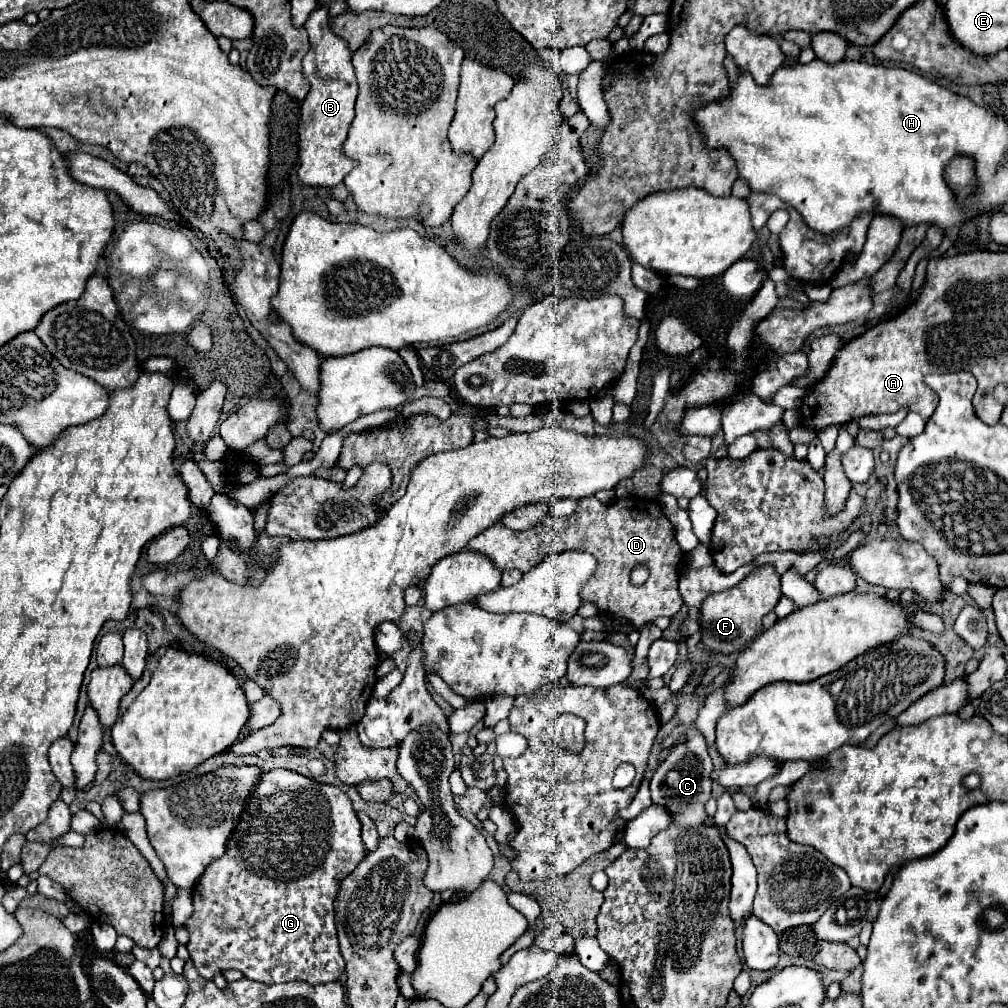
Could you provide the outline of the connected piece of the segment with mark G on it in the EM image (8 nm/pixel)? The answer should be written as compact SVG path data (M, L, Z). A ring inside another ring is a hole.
M292 770L264 772L250 798L246 810L226 844L226 854L214 860L192 890L194 912L184 928L190 934L188 952L206 980L224 970L240 970L246 978L280 984L304 980L308 984L334 982L344 972L344 958L338 948L334 926L334 900L340 880L352 872L366 856L360 836L360 822L352 802L338 786L326 786Z

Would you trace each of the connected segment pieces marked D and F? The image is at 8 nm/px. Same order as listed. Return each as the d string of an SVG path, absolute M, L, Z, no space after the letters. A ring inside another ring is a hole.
M594 496L584 498L570 516L564 518L552 514L552 530L512 532L510 528L504 528L500 522L496 522L470 540L468 548L486 554L500 570L520 568L522 572L536 566L536 562L548 556L548 552L588 552L598 560L598 570L580 592L582 600L594 604L604 616L626 620L636 630L660 616L674 616L682 606L678 580L684 552L676 542L672 522L662 512L662 506L654 500L644 502L636 498L634 502L632 498L622 498L612 504L602 504ZM634 566L646 566L650 570L650 578L642 586L634 586L630 582L630 572Z
M772 564L758 566L752 570L740 584L734 588L728 588L724 592L710 594L702 602L702 644L710 650L730 654L730 652L742 652L748 646L748 640L752 642L764 628L762 628L762 616L772 612L782 598L780 590L780 576L776 574L776 568Z

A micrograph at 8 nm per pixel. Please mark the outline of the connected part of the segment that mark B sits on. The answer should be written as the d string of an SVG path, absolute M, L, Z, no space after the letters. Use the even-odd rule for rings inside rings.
M316 6L308 16L304 28L310 36L310 52L302 60L304 76L310 82L310 92L302 102L300 118L300 170L298 176L310 186L336 186L358 164L344 156L344 140L354 118L354 102L358 94L356 74L352 66L352 52L340 36L330 30L330 16L326 6Z

